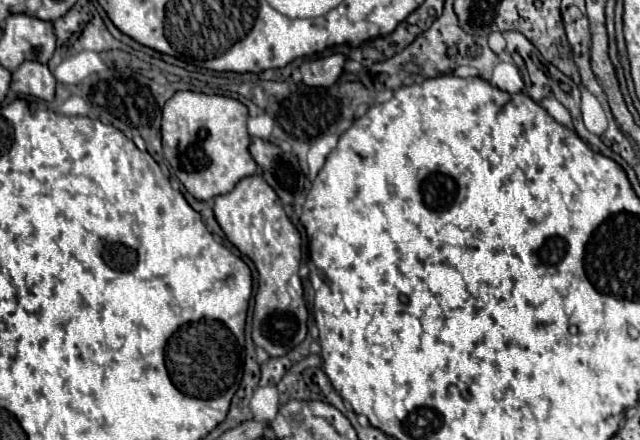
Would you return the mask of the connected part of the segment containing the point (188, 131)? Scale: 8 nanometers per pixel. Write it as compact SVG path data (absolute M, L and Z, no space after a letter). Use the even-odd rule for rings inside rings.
M177 91L163 107L163 153L177 179L195 197L209 201L229 193L243 177L257 173L255 161L247 151L247 107L231 97Z

